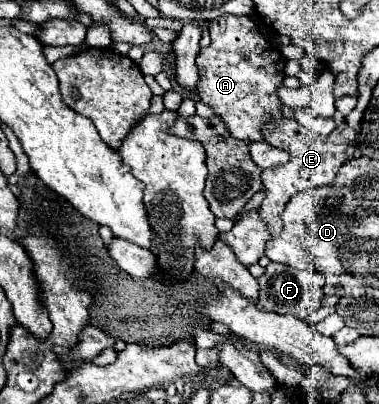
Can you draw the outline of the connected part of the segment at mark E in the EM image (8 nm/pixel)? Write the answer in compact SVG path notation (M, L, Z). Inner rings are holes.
M278 119L272 121L270 125L262 127L264 133L264 141L268 141L274 147L286 149L290 153L290 161L286 165L274 167L274 169L266 169L262 173L262 183L266 187L266 199L262 201L260 207L260 215L262 219L268 223L268 229L272 235L278 235L282 231L282 221L280 221L280 213L284 211L284 205L288 203L288 199L294 193L324 185L324 183L332 183L340 165L346 163L348 159L352 159L354 149L356 149L356 131L348 125L338 125L328 137L322 135L312 135L306 131L304 125L300 125L294 119Z

